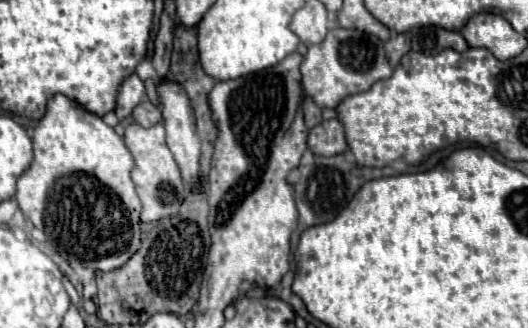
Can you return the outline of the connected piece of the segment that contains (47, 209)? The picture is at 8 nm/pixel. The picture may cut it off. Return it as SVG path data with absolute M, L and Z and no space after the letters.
M52 95L44 117L34 127L32 135L34 159L18 179L16 201L22 213L34 227L46 233L46 241L60 253L78 257L86 267L110 271L120 267L140 247L140 199L134 191L130 171L134 159L124 145L124 139L102 121L102 117L86 111L76 101L64 95Z

